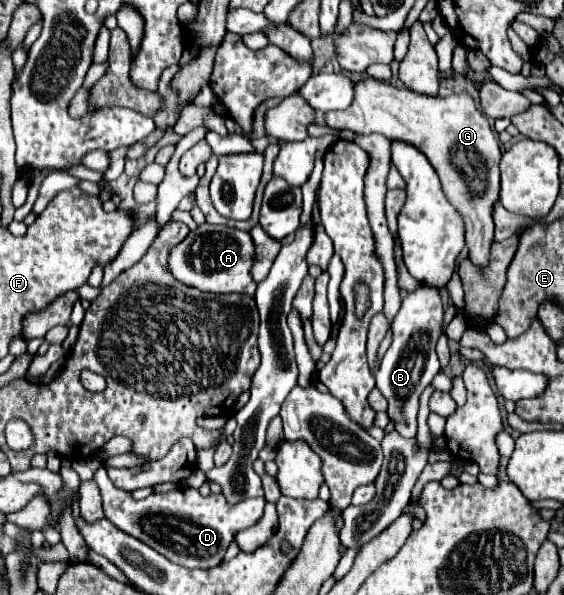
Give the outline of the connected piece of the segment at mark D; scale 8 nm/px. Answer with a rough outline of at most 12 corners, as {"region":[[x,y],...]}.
{"region":[[105,468],[107,520],[187,568],[221,564],[261,496],[177,488],[135,502]]}

